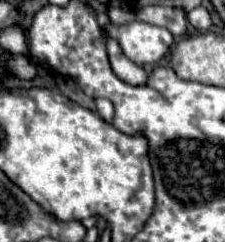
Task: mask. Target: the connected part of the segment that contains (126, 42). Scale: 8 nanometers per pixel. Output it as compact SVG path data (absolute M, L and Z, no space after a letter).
M143 21L119 25L115 37L123 53L137 65L157 63L173 45L173 35L165 27L155 27Z

